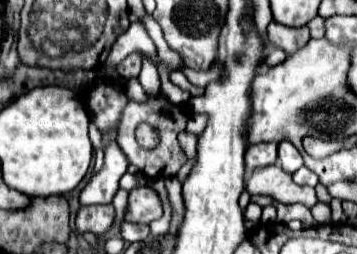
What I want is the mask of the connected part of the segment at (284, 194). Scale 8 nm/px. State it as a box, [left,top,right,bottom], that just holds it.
[245,164,317,208]

